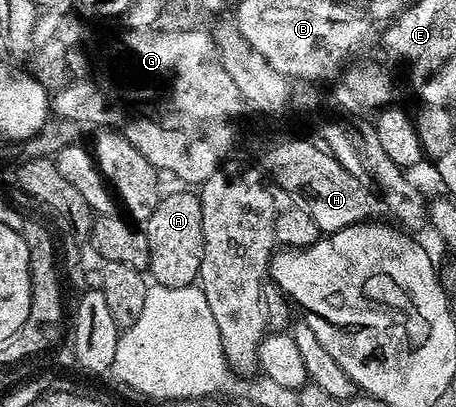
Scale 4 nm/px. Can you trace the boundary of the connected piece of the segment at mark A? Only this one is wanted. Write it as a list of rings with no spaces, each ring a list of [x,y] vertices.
[[[183,190],[187,191],[164,194],[157,209],[153,209],[153,217],[149,217],[145,224],[149,247],[146,270],[152,275],[150,278],[161,287],[190,287],[198,280],[201,269],[201,201],[194,190]]]

